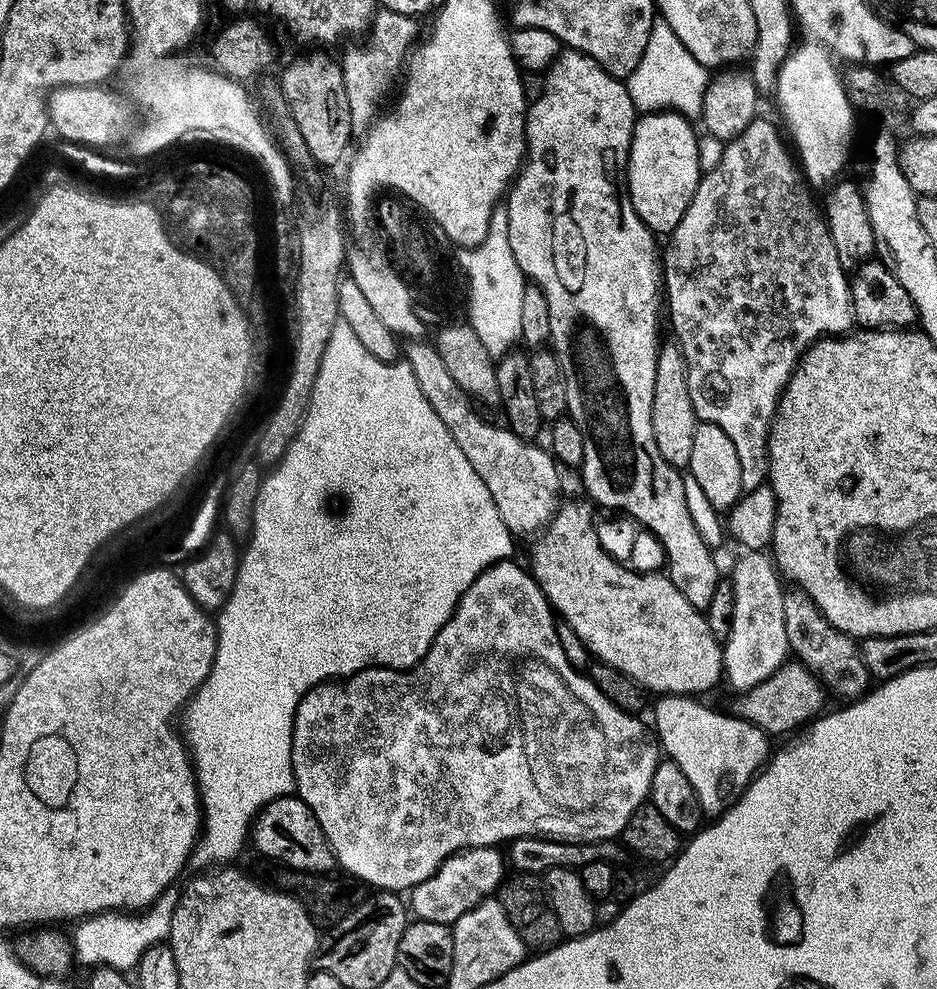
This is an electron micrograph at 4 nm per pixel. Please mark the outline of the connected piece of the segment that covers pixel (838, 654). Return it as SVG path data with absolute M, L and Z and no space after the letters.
M785 591L784 617L789 653L799 663L805 664L831 695L833 692L834 695L841 696L841 701L851 702L869 691L870 675L861 656L861 645L848 633L835 628L805 592Z

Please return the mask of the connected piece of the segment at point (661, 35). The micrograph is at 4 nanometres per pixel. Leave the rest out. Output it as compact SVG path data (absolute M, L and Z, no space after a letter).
M656 20L652 23L642 60L626 83L637 113L647 114L672 109L689 120L696 120L702 114L709 79L709 71L686 50L669 24L663 20Z

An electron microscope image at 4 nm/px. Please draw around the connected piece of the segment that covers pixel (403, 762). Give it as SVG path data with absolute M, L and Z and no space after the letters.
M511 559L500 560L499 563L491 564L489 568L485 568L483 574L466 590L466 594L462 594L462 598L452 612L452 616L446 622L446 626L442 626L442 630L434 638L430 650L426 650L423 660L415 668L407 670L364 668L361 672L356 672L353 676L339 682L314 686L300 699L300 704L296 707L294 722L292 723L292 773L296 779L295 795L304 800L306 806L310 806L314 818L318 818L318 826L322 826L322 830L326 834L328 844L332 847L332 854L336 857L337 865L341 869L344 867L350 875L357 876L358 879L365 880L368 884L373 884L373 889L387 890L397 894L403 893L403 888L411 890L426 878L433 876L438 865L456 852L463 852L465 848L500 846L505 842L519 840L521 836L539 836L545 840L561 840L567 844L598 844L602 840L615 841L623 833L626 822L630 822L630 814L634 814L634 810L638 810L638 806L642 806L649 799L654 770L658 763L657 745L653 743L650 736L650 741L648 741L648 736L644 733L644 724L640 721L640 718L637 718L631 712L623 712L618 706L614 706L614 702L610 702L610 698L606 698L606 694L602 694L602 690L596 685L595 679L588 677L587 680L587 675L583 671L576 671L574 666L566 660L556 633L558 620L554 615L552 605L548 603L542 589L536 585L536 580L532 577L531 571L527 567L519 568L518 565L512 563Z

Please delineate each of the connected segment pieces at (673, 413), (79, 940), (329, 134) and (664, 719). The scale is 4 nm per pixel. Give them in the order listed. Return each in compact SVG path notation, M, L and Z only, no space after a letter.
M661 343L656 354L654 402L650 406L650 426L654 426L654 442L658 442L658 454L662 454L662 458L666 458L670 466L681 470L689 467L697 423L694 402L690 402L686 358L679 344Z
M165 894L155 904L143 909L139 914L129 914L124 910L102 912L91 918L84 918L75 925L74 956L87 966L107 966L121 970L135 969L148 948L167 941L172 912L176 908L177 897Z
M312 50L309 56L300 56L290 61L280 76L278 87L287 115L291 116L298 134L302 134L302 142L306 142L306 150L310 150L313 161L317 165L336 164L340 159L345 159L353 143L354 129L350 122L344 75L339 63L320 52L323 51Z
M664 694L657 700L660 701L656 704L655 739L659 747L663 751L665 748L667 759L674 761L682 774L690 778L690 786L694 786L705 817L715 818L727 812L755 780L756 773L768 763L768 733L735 714L723 716L699 704L696 701L699 699L692 696Z

